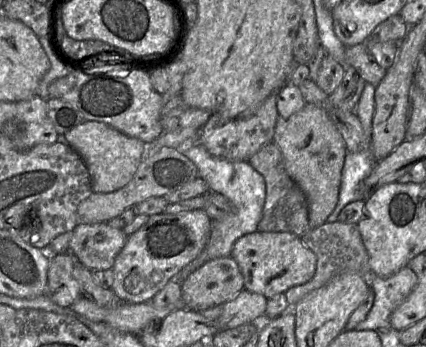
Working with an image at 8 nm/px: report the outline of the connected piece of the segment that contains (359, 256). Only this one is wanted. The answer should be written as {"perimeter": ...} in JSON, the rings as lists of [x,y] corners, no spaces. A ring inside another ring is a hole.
{"perimeter":[[[340,221],[325,223],[312,228],[300,237],[304,245],[316,256],[316,271],[310,281],[305,284],[289,288],[285,293],[288,304],[293,308],[308,293],[319,289],[334,277],[343,273],[356,273],[361,275],[370,287],[372,272],[369,267],[368,254],[363,244],[359,229],[356,224],[345,224]]]}

